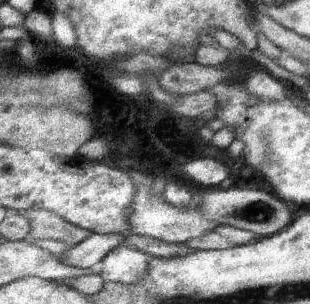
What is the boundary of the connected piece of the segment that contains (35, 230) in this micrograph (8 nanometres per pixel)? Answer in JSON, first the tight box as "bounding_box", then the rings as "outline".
{"bounding_box":[18,208,92,247],"outline":[[[29,208],[18,213],[22,213],[29,220],[29,234],[34,239],[64,241],[73,247],[92,234],[43,208]]]}

